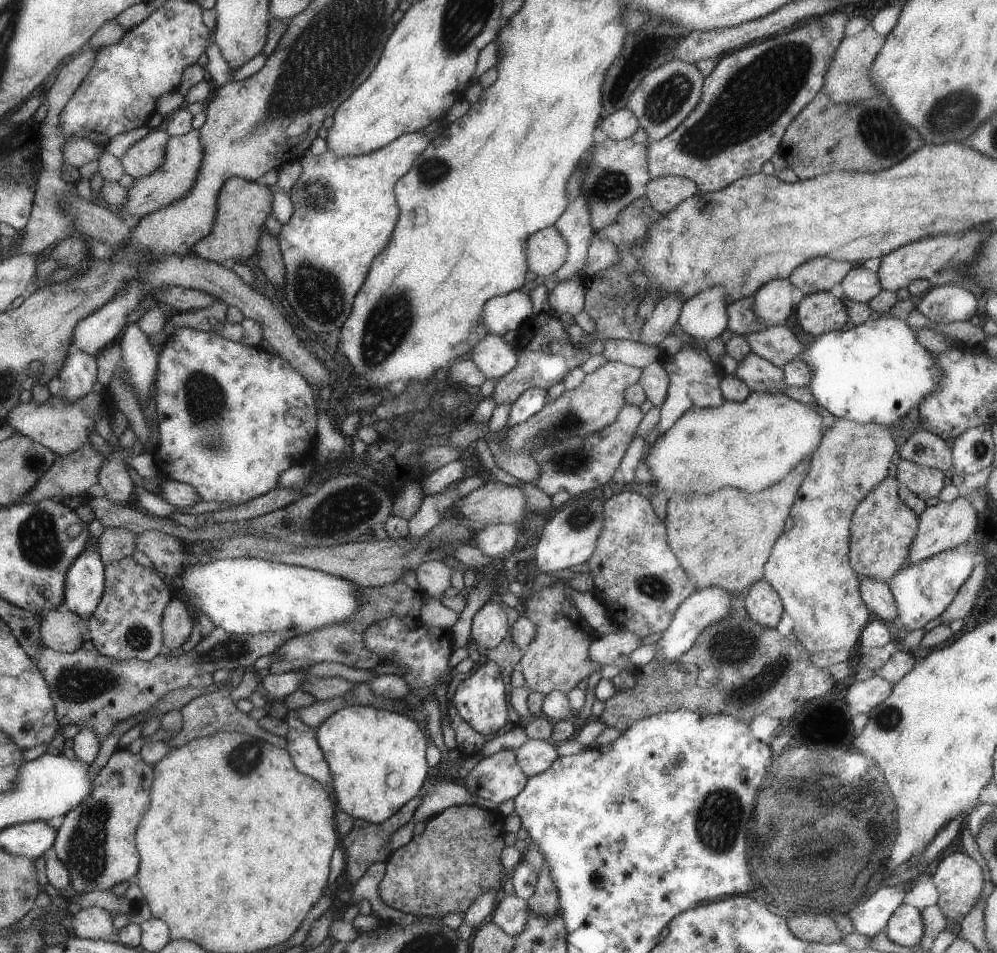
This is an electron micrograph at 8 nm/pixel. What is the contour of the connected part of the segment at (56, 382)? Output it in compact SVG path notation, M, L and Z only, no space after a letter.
M79 350L68 352L63 370L48 381L47 387L52 396L73 404L91 394L98 385L98 357Z

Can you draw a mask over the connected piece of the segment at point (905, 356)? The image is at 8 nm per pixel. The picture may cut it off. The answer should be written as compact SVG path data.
M878 317L845 331L831 331L815 336L813 342L803 347L799 360L809 368L807 390L814 403L837 419L858 423L875 423L890 426L897 418L903 418L913 406L919 406L933 390L939 390L941 370L933 362L933 352L927 352L915 342L915 336L907 323L895 317Z

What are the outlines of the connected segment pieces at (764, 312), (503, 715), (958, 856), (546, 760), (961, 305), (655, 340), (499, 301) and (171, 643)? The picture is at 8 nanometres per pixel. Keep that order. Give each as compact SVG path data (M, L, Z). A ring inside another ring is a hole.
M788 278L773 279L757 289L753 297L753 314L765 326L783 324L797 301L797 292Z
M488 657L484 659L484 664L479 669L457 685L455 691L447 694L447 699L450 708L469 723L477 734L497 735L497 731L507 722L507 698L505 698L501 670Z
M951 852L937 863L935 872L931 874L931 880L935 884L938 900L936 905L947 920L947 927L951 928L953 924L959 926L961 920L967 917L969 912L973 910L973 906L981 900L981 868L979 864L969 856L965 856L965 852Z
M527 739L516 750L516 759L527 778L545 772L557 760L556 745L550 741Z
M935 286L921 298L916 309L930 322L967 322L977 312L977 298L961 286Z
M667 294L654 306L651 316L641 326L641 336L636 341L645 346L656 346L667 337L671 326L676 324L680 308L684 304L679 294Z
M521 288L490 298L481 308L481 324L489 334L503 336L515 330L527 316L531 316L531 290L521 292Z
M172 598L164 610L164 618L161 621L164 650L171 651L179 648L191 634L193 622L193 615L185 603L177 598Z

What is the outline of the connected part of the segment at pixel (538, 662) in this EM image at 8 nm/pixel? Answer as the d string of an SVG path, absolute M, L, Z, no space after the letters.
M559 580L539 591L527 592L524 615L527 620L535 623L535 636L528 646L520 652L521 674L525 679L527 690L549 694L551 691L566 693L576 684L600 669L597 662L589 660L588 648L593 639L577 624L581 618L577 608L569 602L567 592L571 592L564 580Z

